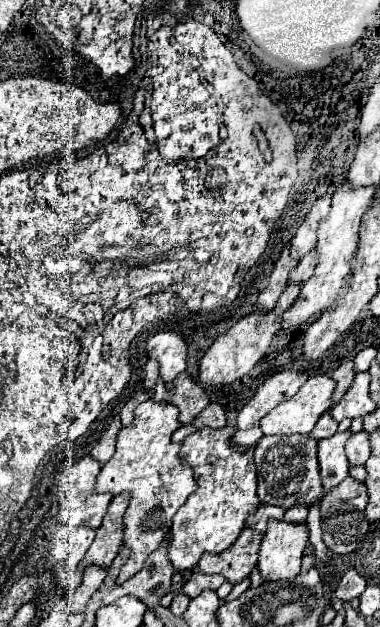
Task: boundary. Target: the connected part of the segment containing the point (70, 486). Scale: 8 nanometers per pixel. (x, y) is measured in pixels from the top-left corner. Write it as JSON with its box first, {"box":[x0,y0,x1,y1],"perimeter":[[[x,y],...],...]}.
{"box":[56,455,112,529],"perimeter":[[[86,455],[64,473],[57,473],[56,489],[58,489],[58,497],[60,497],[60,515],[58,515],[58,519],[60,519],[61,524],[88,525],[92,529],[100,527],[102,517],[108,509],[108,503],[110,503],[112,495],[108,495],[108,493],[106,495],[92,495],[98,471],[100,471],[100,463]]]}

